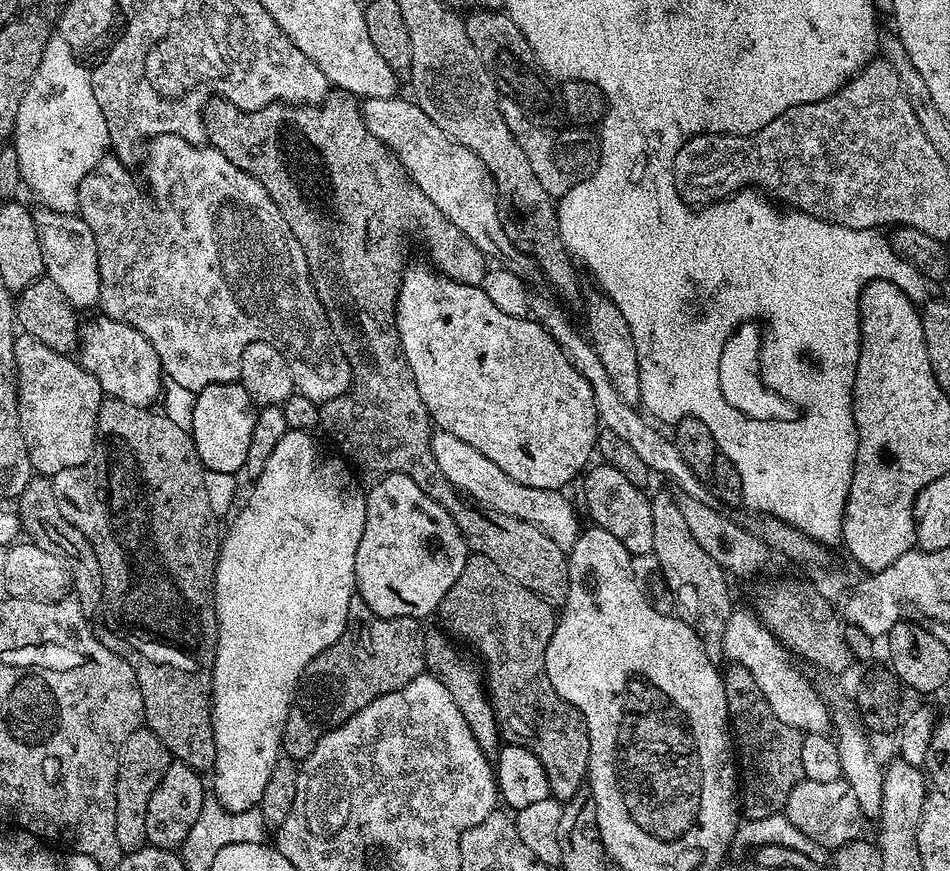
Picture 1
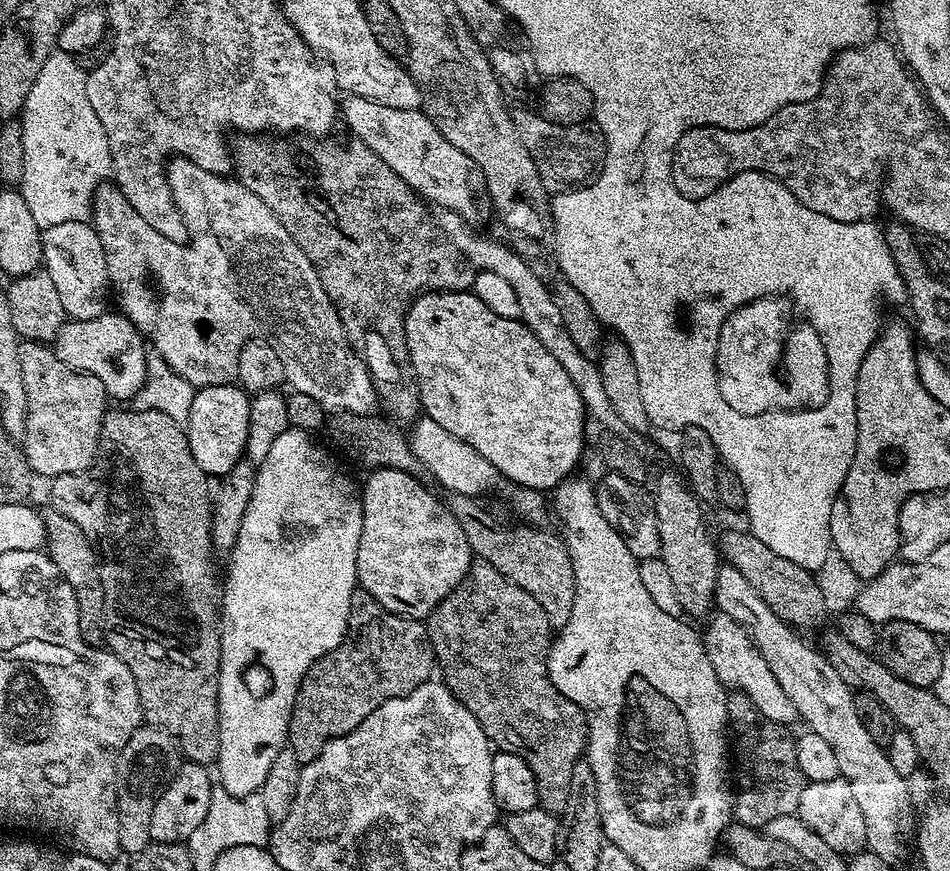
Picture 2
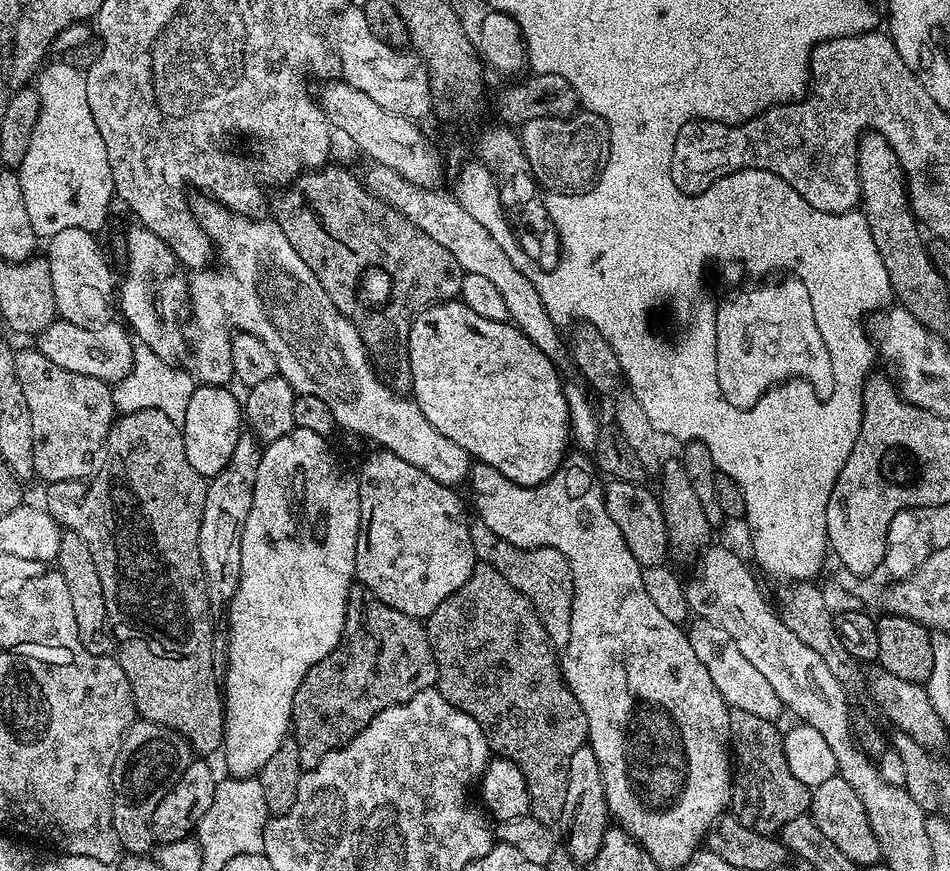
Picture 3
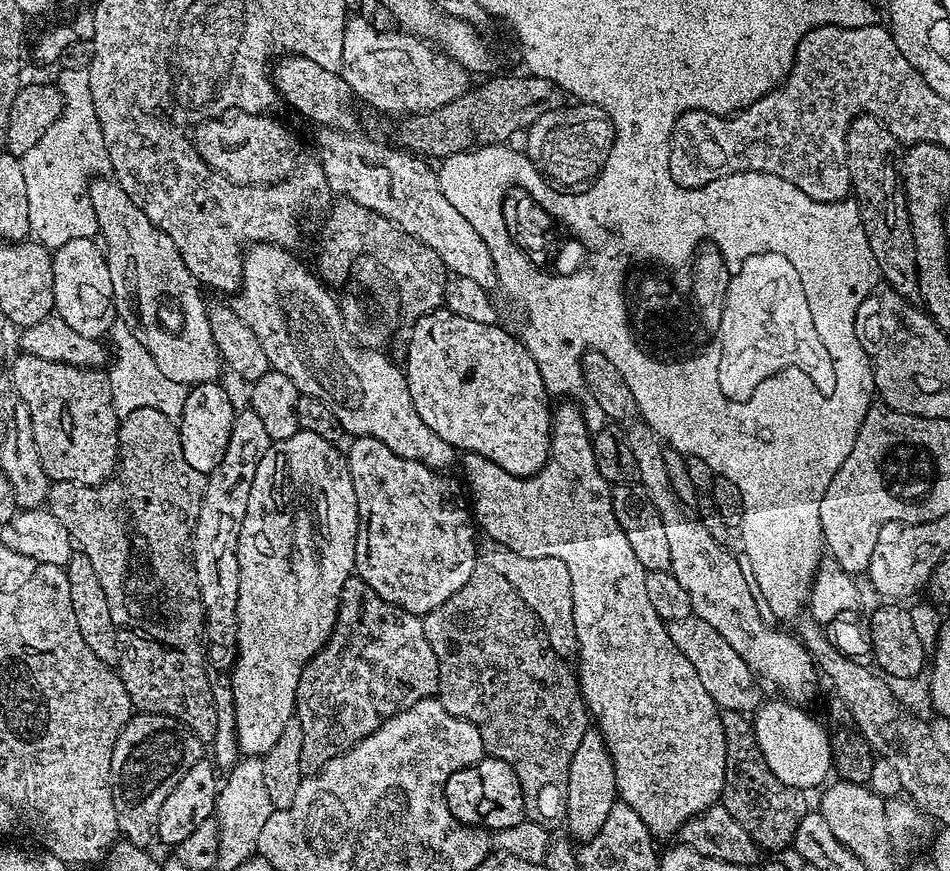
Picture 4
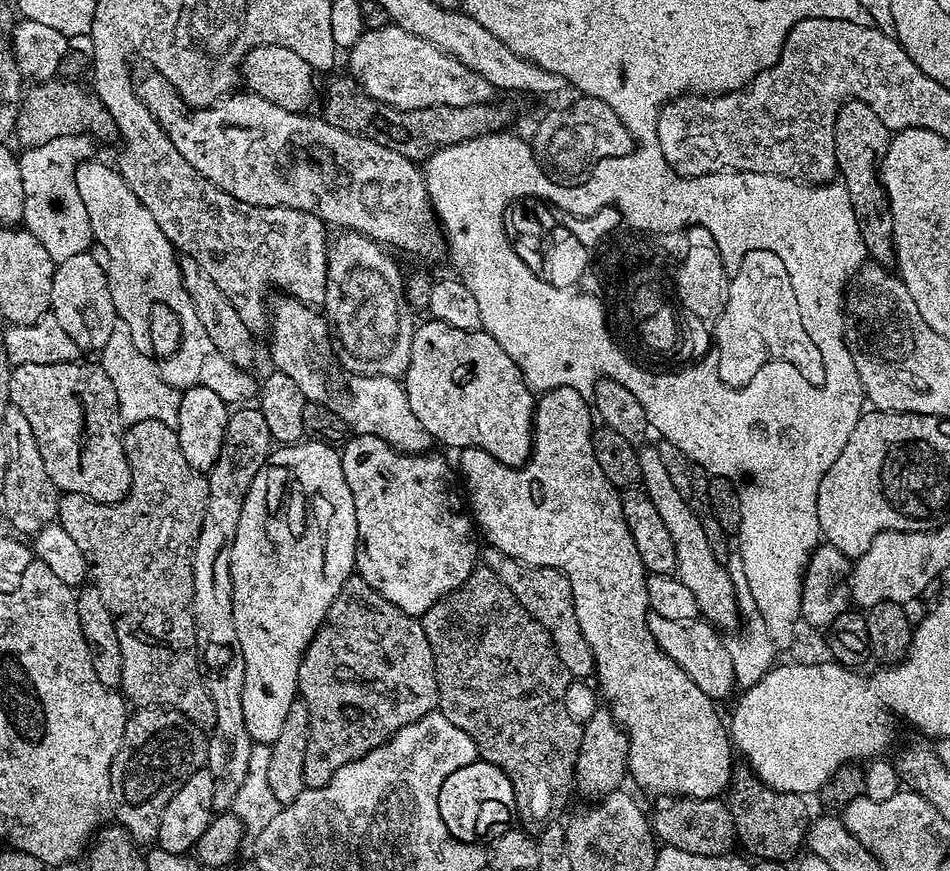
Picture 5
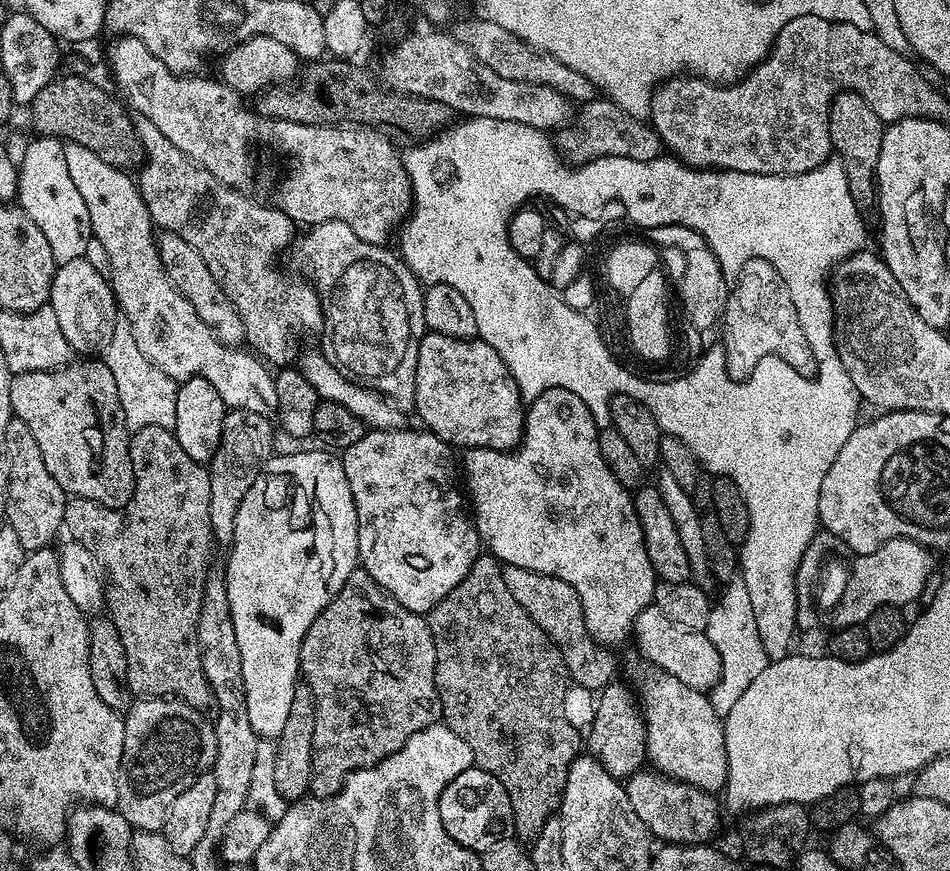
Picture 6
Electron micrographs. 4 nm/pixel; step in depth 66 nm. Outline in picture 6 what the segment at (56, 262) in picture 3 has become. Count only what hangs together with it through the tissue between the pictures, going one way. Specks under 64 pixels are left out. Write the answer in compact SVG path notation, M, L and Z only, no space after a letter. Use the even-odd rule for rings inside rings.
M83 258L59 265L48 295L48 304L58 317L62 334L66 334L66 342L70 342L72 351L76 354L103 353L110 338L114 338L118 319L115 294L112 292L109 277L96 268L99 267L93 261Z

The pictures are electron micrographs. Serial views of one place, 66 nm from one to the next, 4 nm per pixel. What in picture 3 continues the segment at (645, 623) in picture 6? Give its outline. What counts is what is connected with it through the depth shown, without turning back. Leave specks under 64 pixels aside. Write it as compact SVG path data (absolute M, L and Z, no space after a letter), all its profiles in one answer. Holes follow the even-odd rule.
M696 618L687 625L686 631L690 646L694 646L694 654L698 654L698 662L706 666L711 681L718 688L718 694L722 694L729 709L746 710L746 714L754 714L757 718L773 722L779 721L780 715L785 715L784 703L780 701L778 694L774 694L770 682L766 682L764 675L759 670L754 670L754 666L750 666L746 658L742 658L738 646L734 646L734 638L730 638L730 634L722 630L722 626Z

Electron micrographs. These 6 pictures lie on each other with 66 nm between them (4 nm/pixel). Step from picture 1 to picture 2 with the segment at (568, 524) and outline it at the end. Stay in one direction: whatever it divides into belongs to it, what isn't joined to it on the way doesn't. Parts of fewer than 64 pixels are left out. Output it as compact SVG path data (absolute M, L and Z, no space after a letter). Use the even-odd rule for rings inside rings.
M421 415L418 423L420 425L410 432L412 453L424 463L424 472L432 475L444 487L445 493L457 492L463 496L484 498L487 492L492 492L495 488L504 496L512 492L513 506L522 515L528 516L529 525L540 526L545 523L543 520L550 516L550 504L549 501L548 504L544 501L545 493L541 489L511 484L505 476L500 475L493 464L486 462L486 458L478 454L478 450L474 450L474 446L462 442L462 438L454 438L450 430L442 430L442 426L438 426L438 422L434 422L430 417Z

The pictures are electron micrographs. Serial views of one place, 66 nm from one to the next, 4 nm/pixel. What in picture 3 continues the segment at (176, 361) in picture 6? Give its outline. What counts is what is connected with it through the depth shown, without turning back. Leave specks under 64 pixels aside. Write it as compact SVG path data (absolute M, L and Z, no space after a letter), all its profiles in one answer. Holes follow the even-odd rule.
M135 227L124 240L128 261L124 264L124 278L118 288L118 304L135 339L150 346L158 358L176 362L186 352L186 332L180 329L180 319L186 316L188 280L170 246L148 228Z

